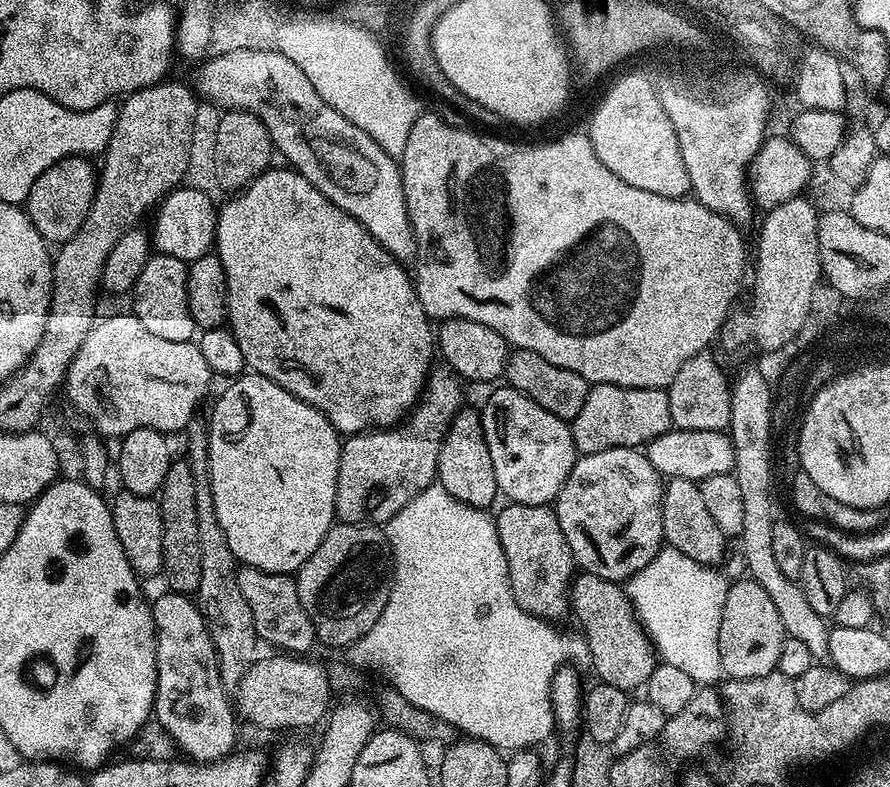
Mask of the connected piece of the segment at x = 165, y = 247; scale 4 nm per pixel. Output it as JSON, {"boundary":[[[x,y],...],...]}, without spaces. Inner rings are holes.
{"boundary":[[[181,186],[173,188],[155,209],[156,221],[150,227],[152,247],[159,255],[191,262],[209,255],[216,242],[216,218],[218,204],[215,204],[200,188]]]}

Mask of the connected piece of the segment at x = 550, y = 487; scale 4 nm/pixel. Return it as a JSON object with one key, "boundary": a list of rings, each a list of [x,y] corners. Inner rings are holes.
{"boundary":[[[507,386],[493,387],[484,408],[480,412],[480,421],[486,434],[486,446],[490,446],[490,462],[494,462],[494,478],[501,497],[507,498],[514,504],[538,506],[539,504],[551,505],[556,495],[562,490],[570,470],[575,466],[578,453],[574,446],[572,429],[569,421],[554,418],[550,410],[542,410],[538,402],[526,398],[518,390]]]}

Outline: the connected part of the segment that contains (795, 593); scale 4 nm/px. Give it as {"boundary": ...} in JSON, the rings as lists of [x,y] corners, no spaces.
{"boundary":[[[748,368],[737,380],[734,380],[732,389],[732,405],[730,406],[730,435],[732,438],[732,449],[736,455],[736,467],[734,475],[738,486],[742,489],[742,534],[738,538],[740,552],[744,555],[744,564],[748,567],[747,575],[762,590],[766,590],[766,595],[770,602],[778,610],[778,618],[782,618],[784,635],[787,638],[798,638],[798,642],[805,644],[810,649],[813,661],[825,666],[831,665],[830,646],[828,645],[828,633],[830,631],[829,621],[822,614],[817,614],[810,607],[810,602],[806,602],[806,594],[802,594],[799,583],[786,574],[778,567],[778,562],[774,559],[774,549],[772,548],[772,526],[774,515],[772,516],[772,448],[774,449],[774,437],[772,434],[772,401],[774,391],[768,385],[768,380],[756,368]]]}

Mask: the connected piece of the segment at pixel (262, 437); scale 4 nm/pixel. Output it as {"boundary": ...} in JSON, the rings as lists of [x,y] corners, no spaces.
{"boundary":[[[241,374],[231,381],[232,384],[216,400],[212,408],[212,420],[207,421],[208,426],[208,477],[212,483],[214,494],[214,510],[218,514],[218,526],[222,526],[222,534],[226,534],[226,542],[230,550],[236,555],[241,565],[249,568],[257,568],[263,572],[283,572],[295,574],[300,567],[318,550],[322,538],[331,530],[336,520],[336,491],[338,490],[338,462],[340,461],[341,433],[328,421],[314,406],[302,402],[290,390],[282,390],[278,382],[274,382],[265,376],[255,374]]]}

